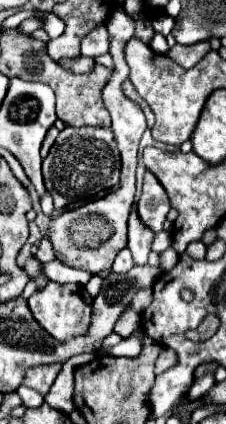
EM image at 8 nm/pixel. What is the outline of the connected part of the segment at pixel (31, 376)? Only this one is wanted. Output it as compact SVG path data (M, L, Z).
M62 364L38 365L32 369L26 369L22 385L38 391L40 395L46 395L54 383L57 375L61 371Z

